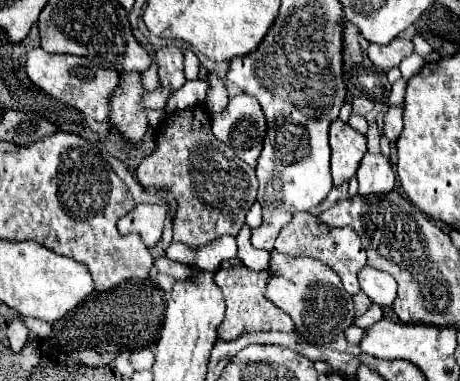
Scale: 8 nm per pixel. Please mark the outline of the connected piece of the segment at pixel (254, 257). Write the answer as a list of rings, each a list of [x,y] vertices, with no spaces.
[[[244,226],[240,230],[240,234],[236,236],[236,242],[238,242],[238,258],[244,262],[244,266],[252,268],[252,270],[264,270],[270,262],[270,252],[250,252],[250,234],[252,234],[252,228],[250,226]]]

